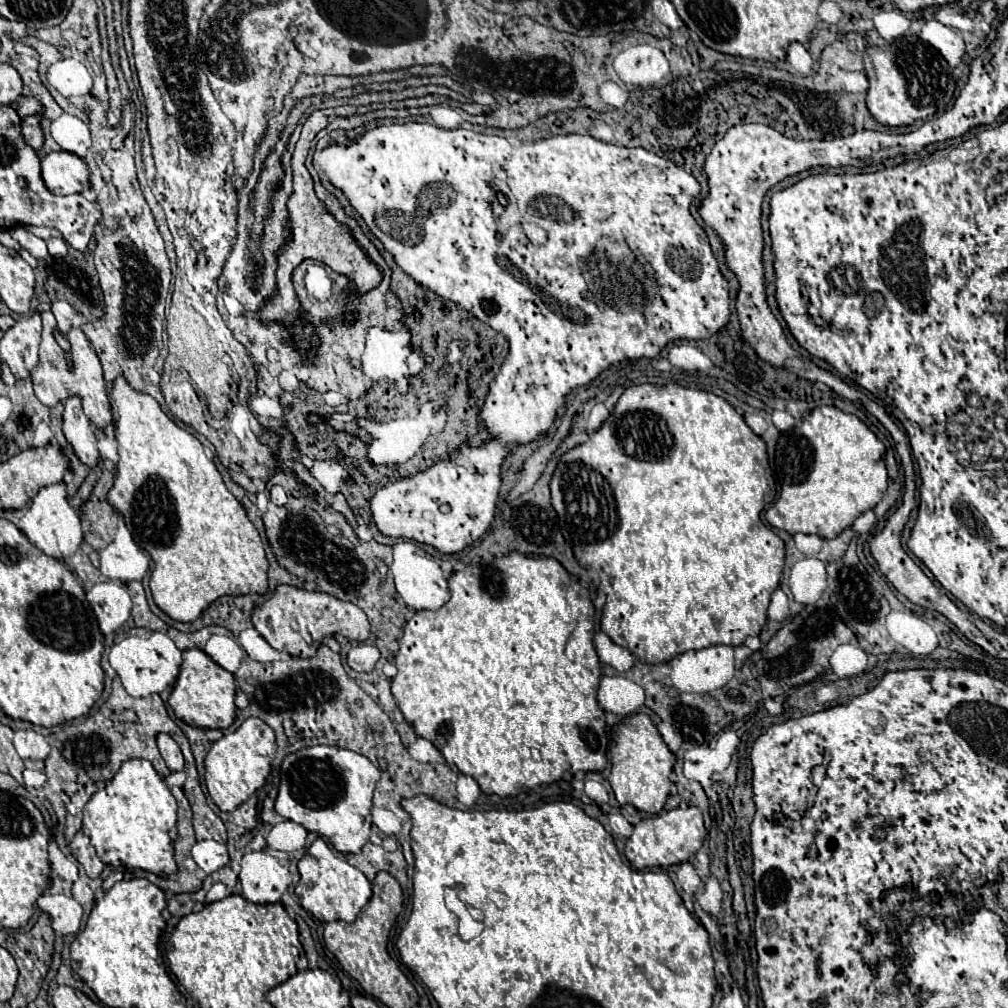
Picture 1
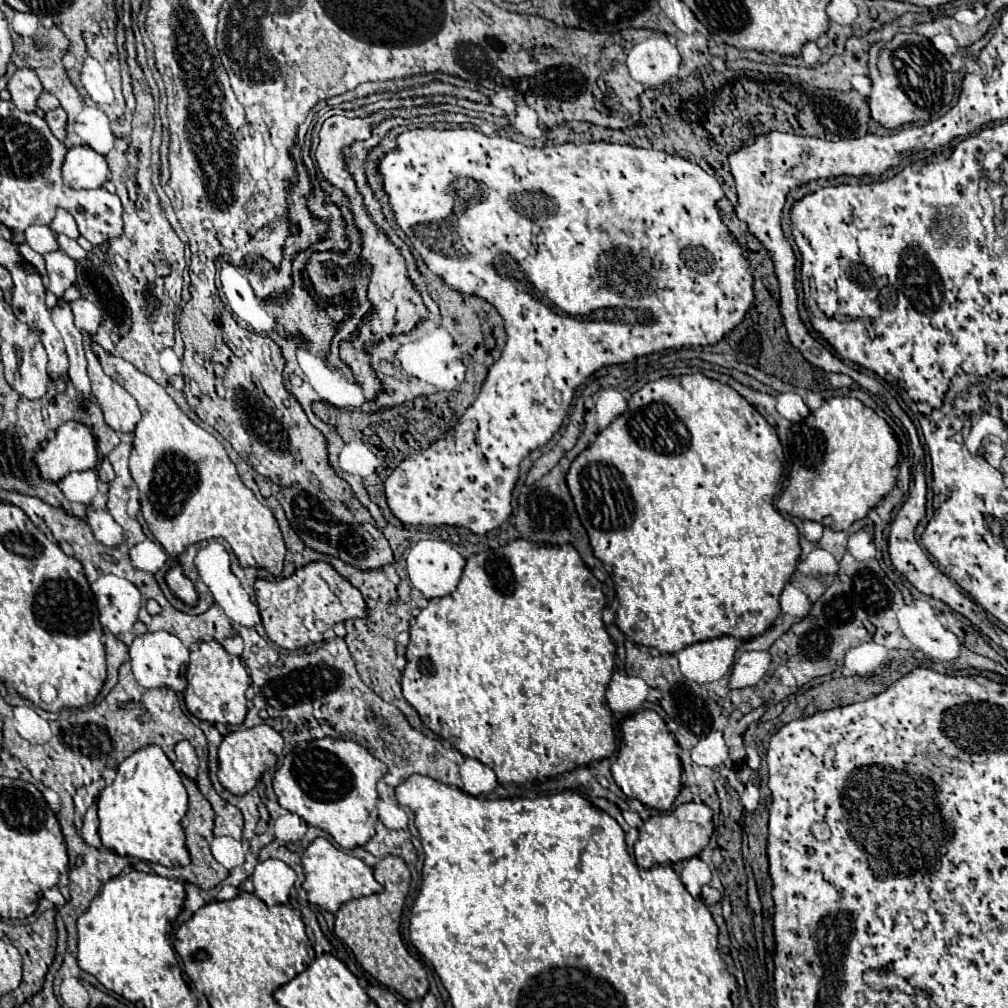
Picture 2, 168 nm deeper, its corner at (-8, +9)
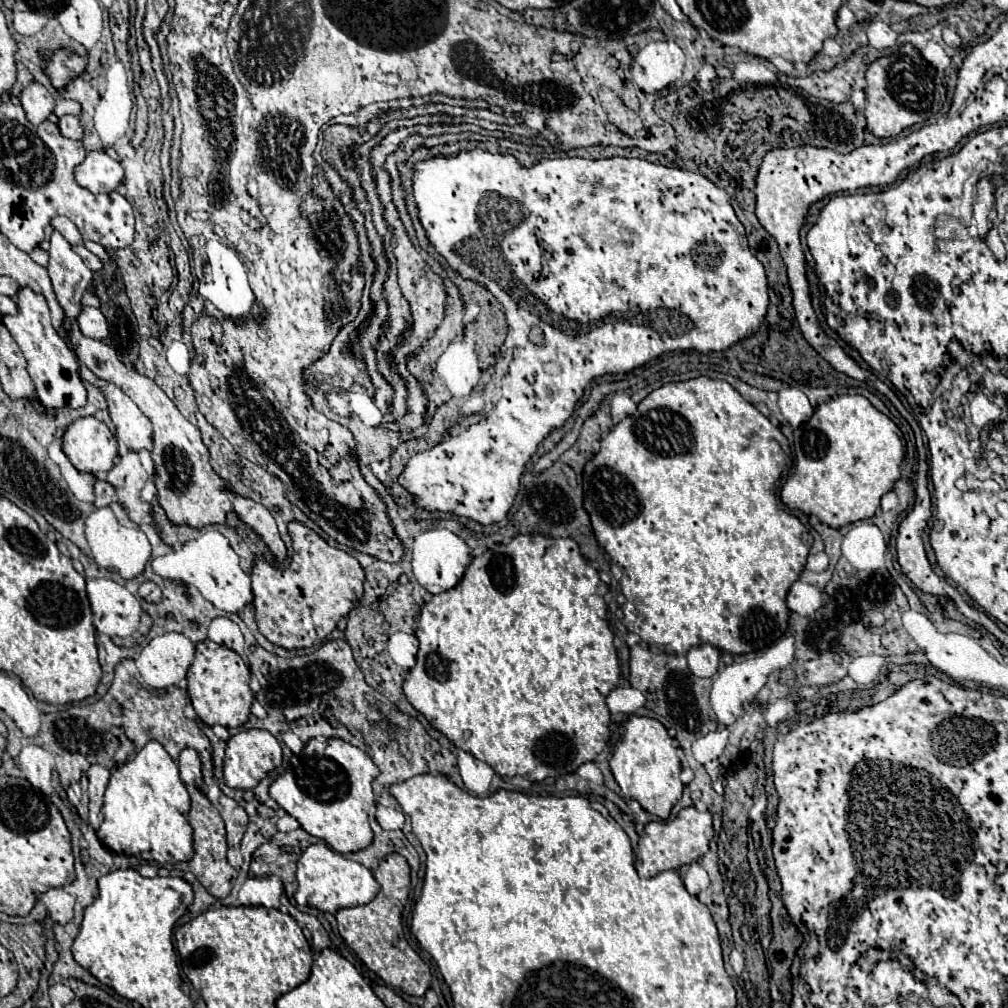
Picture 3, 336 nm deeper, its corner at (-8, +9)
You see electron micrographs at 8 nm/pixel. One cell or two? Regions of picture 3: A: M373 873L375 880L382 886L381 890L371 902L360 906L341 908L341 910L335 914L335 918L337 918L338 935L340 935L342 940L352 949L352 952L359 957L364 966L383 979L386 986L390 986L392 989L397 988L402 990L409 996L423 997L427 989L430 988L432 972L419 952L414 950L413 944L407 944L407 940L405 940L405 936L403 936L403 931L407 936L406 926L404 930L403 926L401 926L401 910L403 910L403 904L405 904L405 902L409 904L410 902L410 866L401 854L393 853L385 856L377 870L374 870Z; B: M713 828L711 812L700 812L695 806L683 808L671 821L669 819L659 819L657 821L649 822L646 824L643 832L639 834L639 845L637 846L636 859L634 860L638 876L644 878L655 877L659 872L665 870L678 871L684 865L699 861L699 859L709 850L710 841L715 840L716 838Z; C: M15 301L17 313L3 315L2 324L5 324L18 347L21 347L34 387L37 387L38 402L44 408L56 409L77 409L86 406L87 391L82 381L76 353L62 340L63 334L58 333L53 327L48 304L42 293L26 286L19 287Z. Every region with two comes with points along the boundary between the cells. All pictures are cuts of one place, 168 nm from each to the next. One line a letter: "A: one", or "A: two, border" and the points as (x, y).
A: one
B: one
C: one

